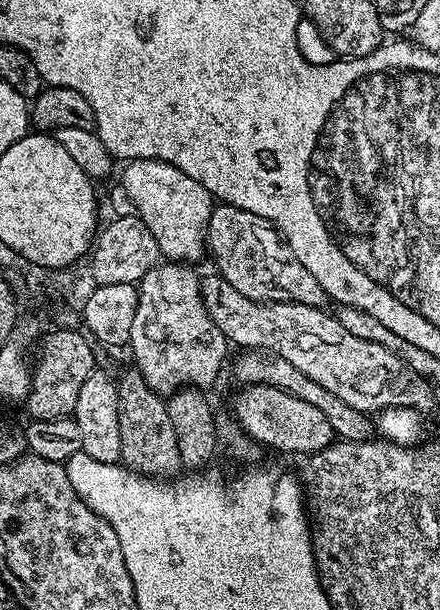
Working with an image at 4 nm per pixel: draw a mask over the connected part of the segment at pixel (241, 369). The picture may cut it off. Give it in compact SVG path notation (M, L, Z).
M246 349L239 355L242 355L238 359L238 377L241 384L272 385L276 389L284 389L284 393L292 393L292 397L300 397L300 401L308 401L308 405L316 405L316 409L320 409L320 413L324 413L324 417L328 417L335 436L347 444L364 443L371 438L372 419L367 412L352 409L352 405L347 405L344 401L340 401L340 397L328 393L328 389L324 389L324 385L319 385L317 381L312 381L312 377L300 373L300 369L296 369L296 365L291 365L289 361L284 361L284 357L257 349Z

